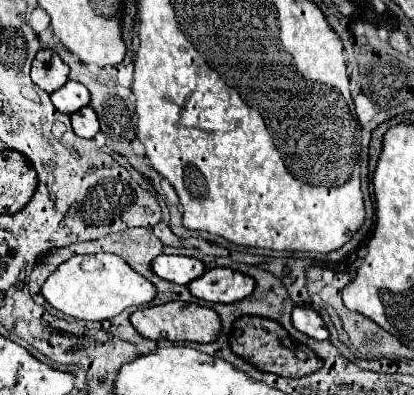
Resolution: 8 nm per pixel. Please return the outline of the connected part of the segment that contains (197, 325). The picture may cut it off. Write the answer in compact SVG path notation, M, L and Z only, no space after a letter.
M171 301L165 305L157 305L157 307L145 307L145 309L137 309L131 317L129 317L131 325L137 329L139 335L147 337L147 339L167 339L167 341L197 341L197 343L211 343L215 341L215 337L221 331L221 323L219 323L219 315L209 309L209 307L201 307L201 305L183 305L181 301Z

